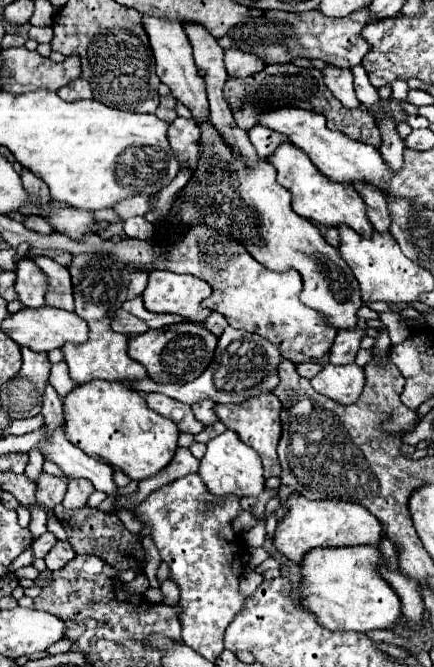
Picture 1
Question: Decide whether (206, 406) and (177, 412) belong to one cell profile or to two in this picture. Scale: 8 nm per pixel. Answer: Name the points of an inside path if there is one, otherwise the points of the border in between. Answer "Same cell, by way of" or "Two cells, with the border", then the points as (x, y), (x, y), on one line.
Two cells, with the border (191, 406), (191, 409), (193, 410), (195, 417), (201, 423), (203, 423), (203, 425), (206, 426)

